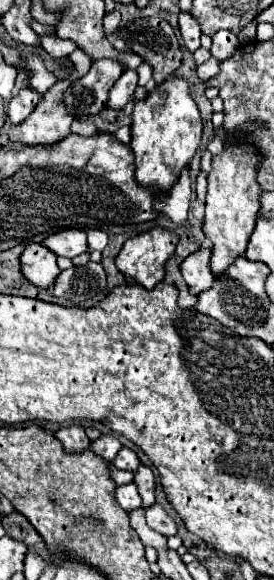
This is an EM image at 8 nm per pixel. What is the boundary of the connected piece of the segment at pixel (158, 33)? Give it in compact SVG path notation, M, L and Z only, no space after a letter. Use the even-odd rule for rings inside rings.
M148 17L148 19L132 19L128 23L120 25L120 39L126 39L128 45L134 49L134 53L142 55L146 63L150 63L154 67L154 81L162 83L166 81L166 77L174 75L176 69L182 65L182 51L178 45L178 39L170 27L168 21L158 19L158 17Z

